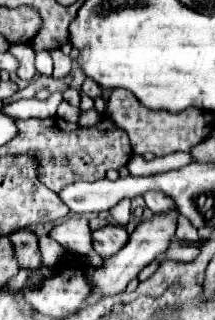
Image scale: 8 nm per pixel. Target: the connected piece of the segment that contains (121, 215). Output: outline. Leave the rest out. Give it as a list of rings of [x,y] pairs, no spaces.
[[[123,199],[116,206],[109,210],[110,215],[120,225],[126,225],[131,215],[131,200]]]

